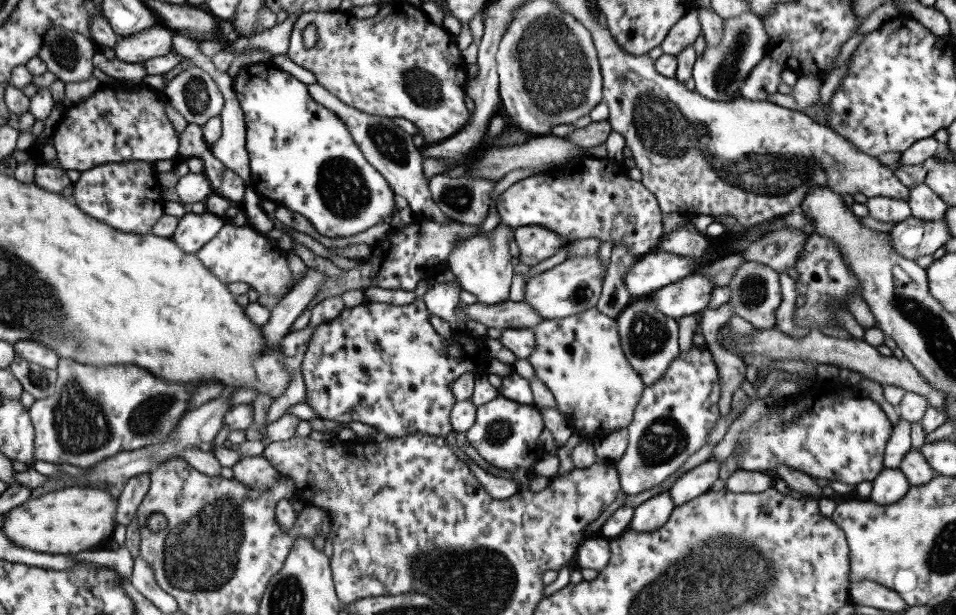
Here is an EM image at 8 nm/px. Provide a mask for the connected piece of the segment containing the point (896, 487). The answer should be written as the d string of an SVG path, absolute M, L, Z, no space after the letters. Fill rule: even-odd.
M881 468L871 480L869 501L877 505L891 505L907 493L910 484L898 468Z

